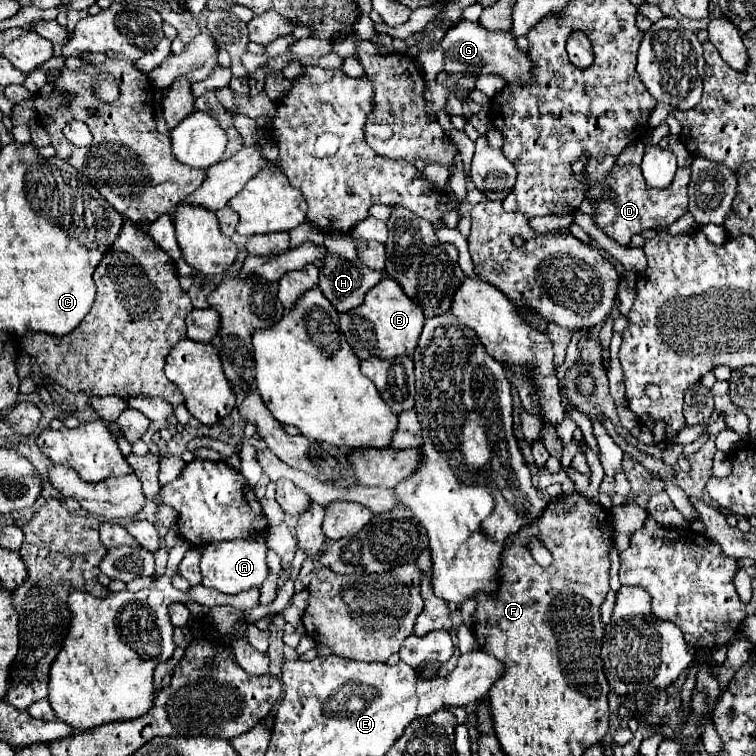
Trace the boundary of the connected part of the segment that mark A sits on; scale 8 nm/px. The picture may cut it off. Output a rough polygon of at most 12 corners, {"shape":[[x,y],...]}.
{"shape":[[266,540],[208,544],[202,584],[224,594],[260,588]]}

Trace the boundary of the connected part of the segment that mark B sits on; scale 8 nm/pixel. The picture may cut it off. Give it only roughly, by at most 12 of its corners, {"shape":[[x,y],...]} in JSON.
{"shape":[[382,278],[340,328],[360,360],[410,356],[422,308]]}

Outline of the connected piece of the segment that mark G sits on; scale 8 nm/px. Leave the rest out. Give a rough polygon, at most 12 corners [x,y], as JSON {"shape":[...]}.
{"shape":[[460,20],[438,50],[420,52],[436,74],[496,74],[534,84],[534,62],[512,30]]}

